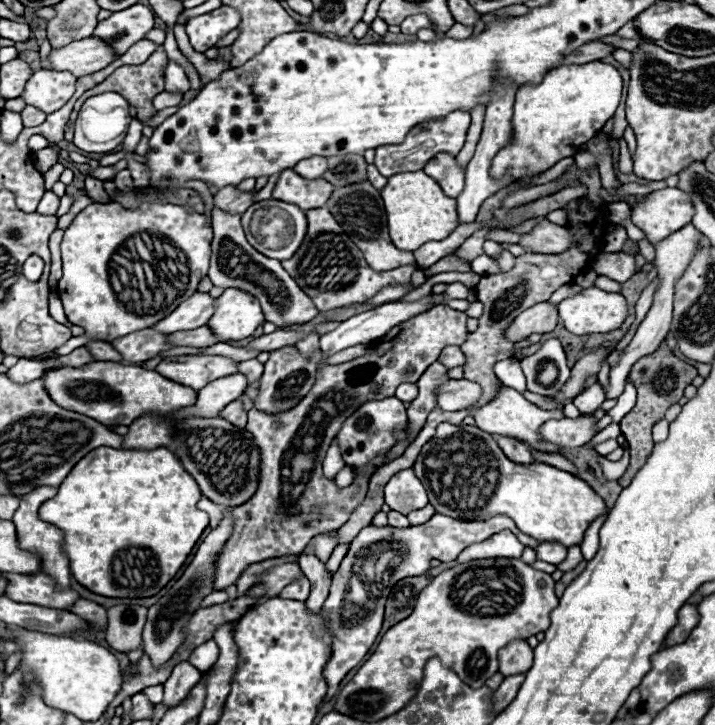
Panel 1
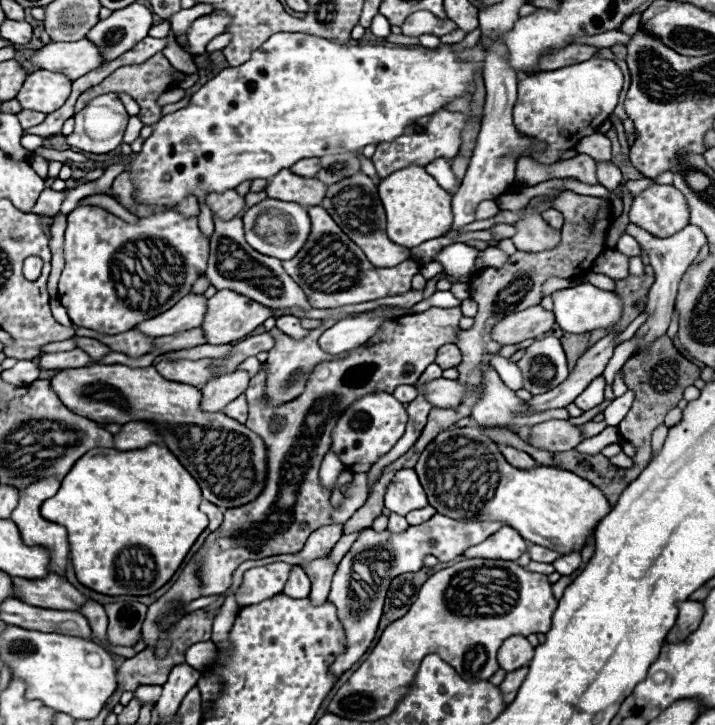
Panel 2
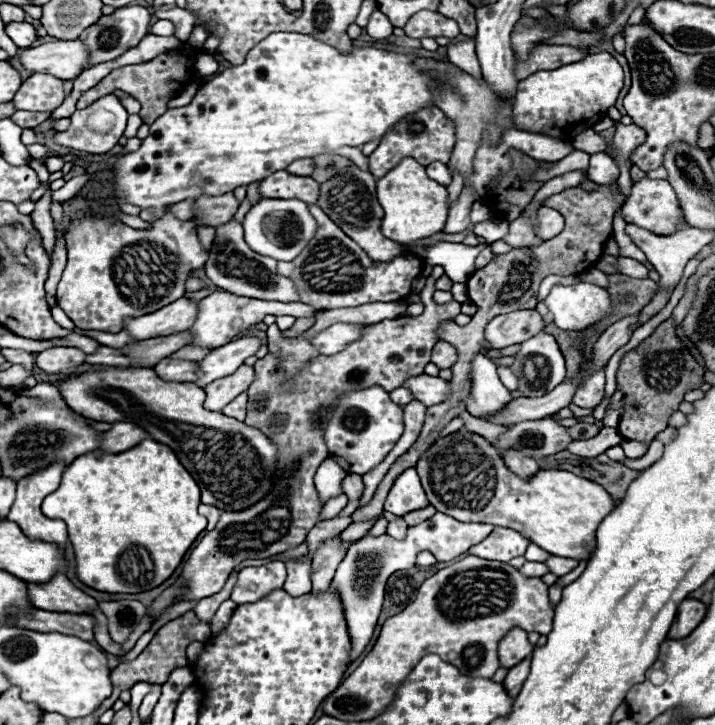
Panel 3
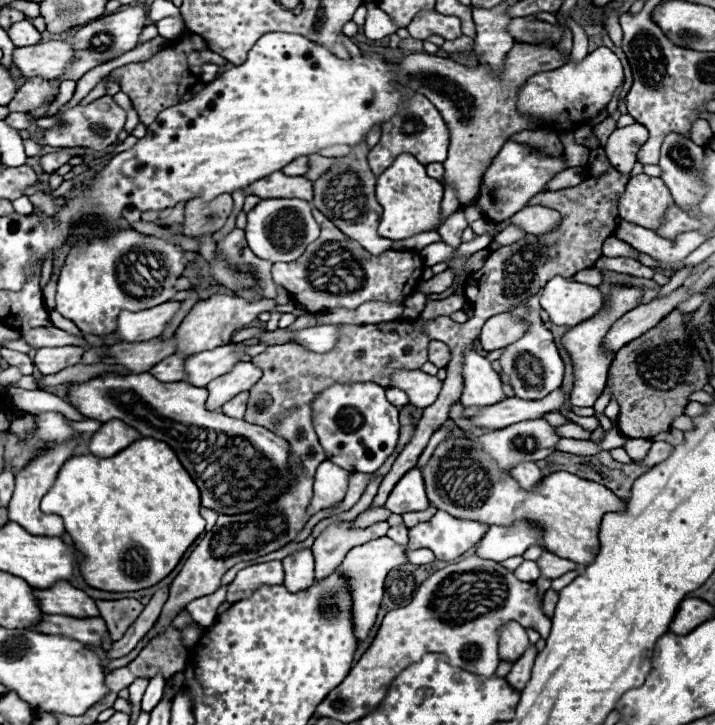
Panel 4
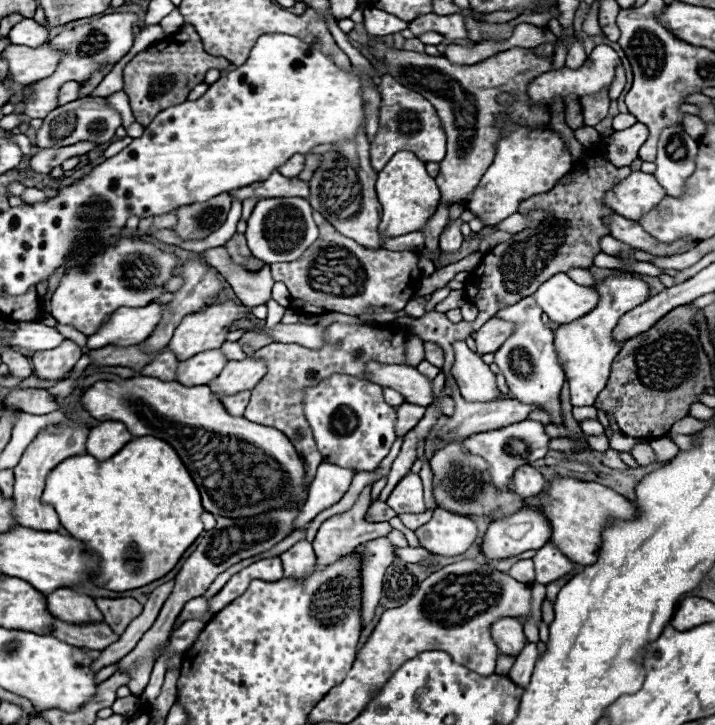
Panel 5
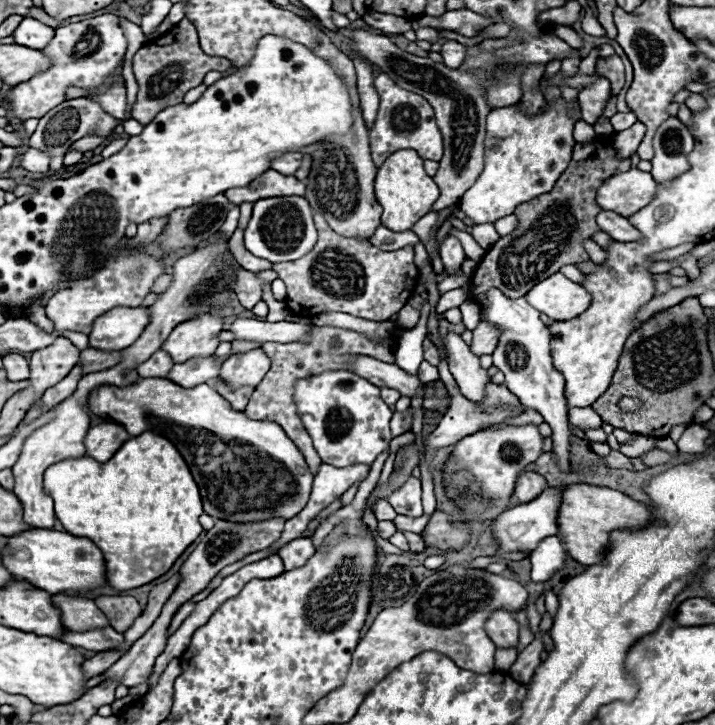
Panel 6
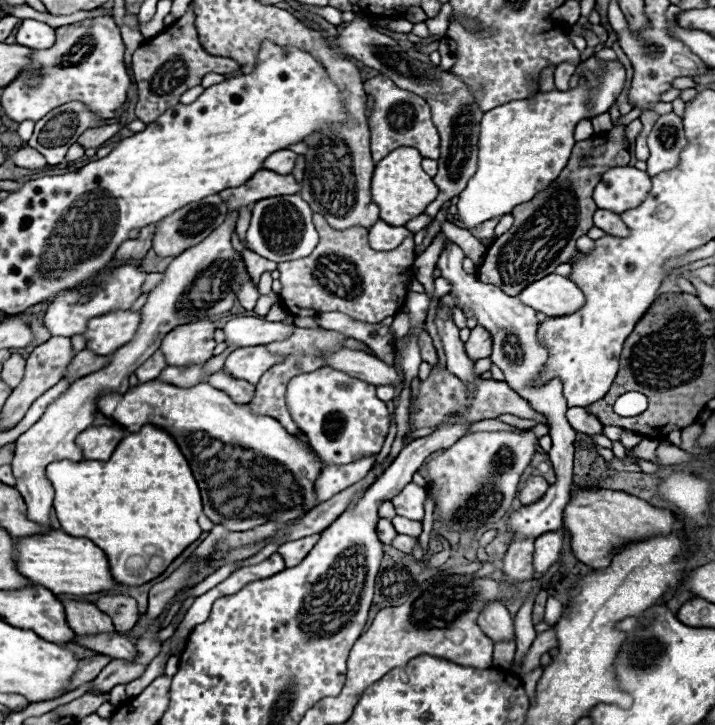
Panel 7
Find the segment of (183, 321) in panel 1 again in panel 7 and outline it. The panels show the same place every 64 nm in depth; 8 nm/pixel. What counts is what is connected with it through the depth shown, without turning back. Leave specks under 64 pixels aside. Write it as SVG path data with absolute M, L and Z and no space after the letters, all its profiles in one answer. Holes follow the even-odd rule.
M116 310L92 318L88 320L86 332L82 334L86 340L86 350L96 352L98 356L108 356L116 352L122 344L132 340L138 324L140 324L138 312L130 310Z

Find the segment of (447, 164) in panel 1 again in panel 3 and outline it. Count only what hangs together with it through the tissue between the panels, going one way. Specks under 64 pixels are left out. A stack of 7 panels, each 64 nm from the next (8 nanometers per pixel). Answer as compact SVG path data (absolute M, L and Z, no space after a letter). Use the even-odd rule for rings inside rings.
M432 162L426 166L428 176L432 176L432 180L436 180L442 186L448 186L452 182L452 174L448 172L448 166L442 162Z

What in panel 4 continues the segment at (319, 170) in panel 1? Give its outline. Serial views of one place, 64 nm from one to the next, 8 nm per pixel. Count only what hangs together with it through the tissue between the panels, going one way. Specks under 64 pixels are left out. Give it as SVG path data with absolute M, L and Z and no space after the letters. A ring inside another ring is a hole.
M300 156L300 158L292 160L290 164L286 164L286 166L282 168L282 172L284 172L286 176L304 176L304 172L308 172L308 158Z

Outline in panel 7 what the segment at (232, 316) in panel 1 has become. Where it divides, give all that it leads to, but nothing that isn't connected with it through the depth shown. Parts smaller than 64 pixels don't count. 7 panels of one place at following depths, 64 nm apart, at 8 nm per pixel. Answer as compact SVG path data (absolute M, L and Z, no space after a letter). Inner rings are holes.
M198 320L168 332L168 336L164 336L160 344L160 352L164 352L166 364L204 364L208 358L212 358L212 350L216 346L216 342L212 340L214 330L216 328L210 320Z

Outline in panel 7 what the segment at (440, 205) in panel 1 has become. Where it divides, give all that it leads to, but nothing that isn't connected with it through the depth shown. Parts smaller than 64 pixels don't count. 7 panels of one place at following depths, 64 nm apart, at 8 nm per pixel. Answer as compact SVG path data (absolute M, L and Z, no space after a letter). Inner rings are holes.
M400 146L392 150L388 156L384 156L384 160L376 162L372 182L370 182L370 194L372 194L372 202L380 206L380 218L390 226L404 226L408 220L422 214L424 208L438 194L436 184L422 170L420 162L422 162L420 152L410 146Z

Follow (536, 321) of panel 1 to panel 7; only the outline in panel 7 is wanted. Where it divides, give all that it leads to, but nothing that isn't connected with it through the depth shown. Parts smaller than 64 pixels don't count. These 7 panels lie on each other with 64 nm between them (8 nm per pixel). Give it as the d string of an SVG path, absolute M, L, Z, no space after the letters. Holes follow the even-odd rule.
M476 326L476 328L472 328L470 338L464 344L464 348L466 348L468 358L472 358L472 360L488 358L492 352L492 336L482 326Z

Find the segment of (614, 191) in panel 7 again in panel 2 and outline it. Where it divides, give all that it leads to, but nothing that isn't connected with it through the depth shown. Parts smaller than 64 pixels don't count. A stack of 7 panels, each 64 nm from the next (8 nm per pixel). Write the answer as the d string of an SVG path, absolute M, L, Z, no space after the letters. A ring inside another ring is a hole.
M650 184L634 196L628 220L656 238L672 236L688 224L688 206L684 196L668 184Z

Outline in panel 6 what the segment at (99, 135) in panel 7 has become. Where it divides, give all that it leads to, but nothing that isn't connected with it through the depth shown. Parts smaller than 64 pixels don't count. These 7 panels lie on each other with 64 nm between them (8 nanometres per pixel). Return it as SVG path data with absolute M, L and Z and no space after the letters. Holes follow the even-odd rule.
M84 136L84 138L80 138L80 140L78 140L70 150L88 152L88 150L94 150L96 146L100 146L104 140L106 140L106 136Z

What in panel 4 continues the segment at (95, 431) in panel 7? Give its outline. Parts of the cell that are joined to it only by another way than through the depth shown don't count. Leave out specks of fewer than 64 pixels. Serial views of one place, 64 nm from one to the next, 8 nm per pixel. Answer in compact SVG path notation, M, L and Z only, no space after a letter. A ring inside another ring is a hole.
M110 420L104 422L98 432L92 434L88 452L98 458L110 458L136 440L140 440L140 434L132 426L124 424L122 420Z

